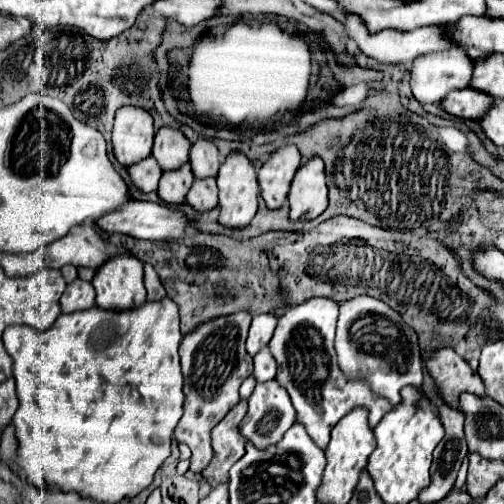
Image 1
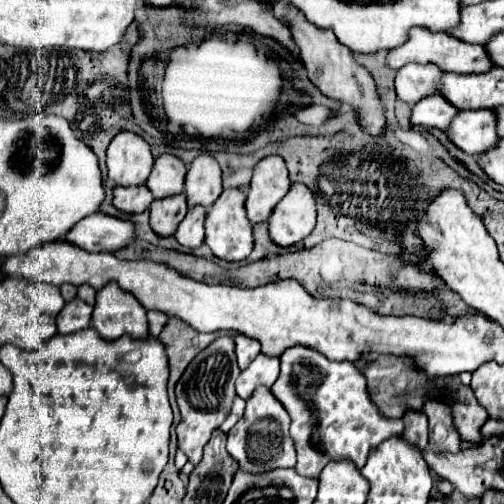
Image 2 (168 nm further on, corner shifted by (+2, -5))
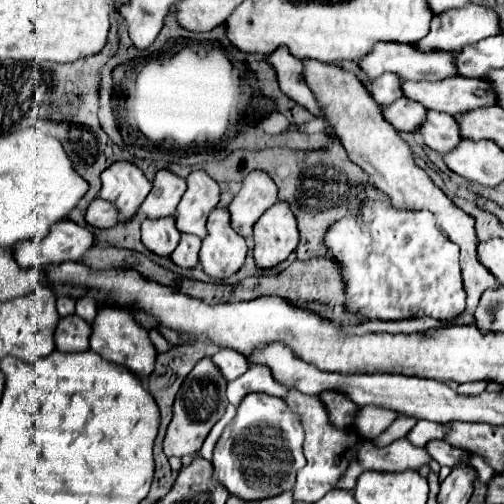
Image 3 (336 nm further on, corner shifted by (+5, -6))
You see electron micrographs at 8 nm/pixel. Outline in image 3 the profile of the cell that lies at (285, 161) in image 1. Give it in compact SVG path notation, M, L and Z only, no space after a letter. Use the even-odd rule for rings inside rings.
M250 171L242 181L242 189L228 205L232 227L246 239L252 237L254 223L262 213L278 201L278 187L264 171Z

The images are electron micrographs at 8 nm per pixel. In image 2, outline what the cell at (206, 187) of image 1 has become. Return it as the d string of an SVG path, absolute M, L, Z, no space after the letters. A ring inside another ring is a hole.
M195 206L193 210L187 212L185 220L179 224L175 238L181 246L193 250L199 248L203 244L203 222L205 222L205 210L201 210L201 206Z

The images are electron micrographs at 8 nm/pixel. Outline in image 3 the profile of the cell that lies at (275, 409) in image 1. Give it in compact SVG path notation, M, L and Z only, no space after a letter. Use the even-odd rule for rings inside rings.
M250 393L242 399L238 415L230 421L216 443L212 465L214 477L240 499L264 499L294 487L296 473L306 465L302 453L302 427L282 399L266 393Z

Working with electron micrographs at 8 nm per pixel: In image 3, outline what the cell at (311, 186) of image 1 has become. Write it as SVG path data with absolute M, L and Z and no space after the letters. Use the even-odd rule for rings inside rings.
M274 203L254 225L254 261L268 269L282 263L298 245L298 221L286 203Z

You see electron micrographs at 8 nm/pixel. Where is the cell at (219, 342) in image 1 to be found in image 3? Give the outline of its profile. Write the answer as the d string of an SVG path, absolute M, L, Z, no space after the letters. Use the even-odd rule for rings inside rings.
M204 357L196 363L196 367L188 373L184 379L176 401L174 401L174 417L170 421L166 439L164 439L164 453L168 457L184 457L194 455L200 451L206 435L216 425L216 421L222 419L228 399L226 399L226 385L228 381L222 379L222 371L214 367L214 361L210 357Z

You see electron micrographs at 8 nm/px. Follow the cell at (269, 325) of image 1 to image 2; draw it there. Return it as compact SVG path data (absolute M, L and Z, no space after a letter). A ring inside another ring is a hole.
M235 336L235 354L237 354L237 364L241 370L245 370L253 358L259 354L259 348L257 342L253 342L251 338L243 338L243 336Z

